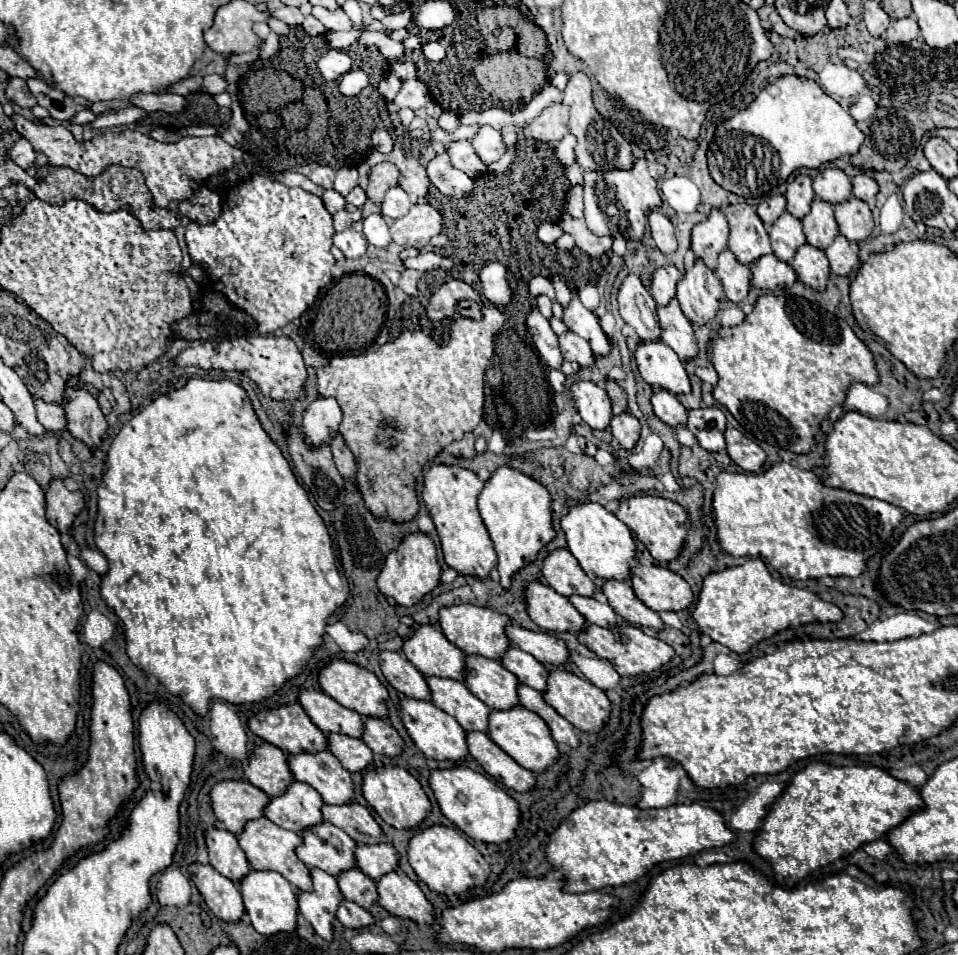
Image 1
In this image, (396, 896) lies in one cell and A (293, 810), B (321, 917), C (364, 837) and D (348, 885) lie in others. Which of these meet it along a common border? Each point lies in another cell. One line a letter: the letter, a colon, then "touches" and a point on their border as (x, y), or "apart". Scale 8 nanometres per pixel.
A: apart
B: apart
C: apart
D: touches (377, 891)

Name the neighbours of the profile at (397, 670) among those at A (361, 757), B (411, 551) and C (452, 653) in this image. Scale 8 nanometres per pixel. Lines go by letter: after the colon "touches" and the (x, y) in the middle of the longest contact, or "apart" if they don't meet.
A: apart
B: apart
C: touches (413, 664)

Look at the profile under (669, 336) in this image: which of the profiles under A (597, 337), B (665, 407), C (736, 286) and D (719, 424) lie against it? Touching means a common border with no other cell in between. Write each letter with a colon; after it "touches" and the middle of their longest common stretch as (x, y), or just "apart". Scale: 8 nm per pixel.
A: apart
B: apart
C: apart
D: apart

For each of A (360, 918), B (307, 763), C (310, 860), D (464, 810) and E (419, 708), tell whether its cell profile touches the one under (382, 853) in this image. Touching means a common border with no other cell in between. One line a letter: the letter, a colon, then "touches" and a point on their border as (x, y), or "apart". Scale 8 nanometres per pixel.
A: apart
B: apart
C: touches (355, 856)
D: apart
E: apart

